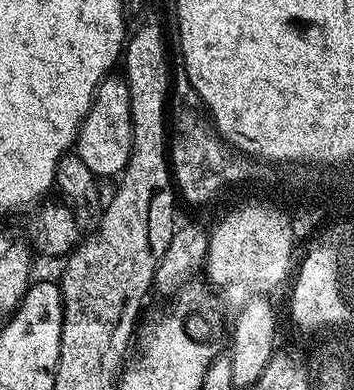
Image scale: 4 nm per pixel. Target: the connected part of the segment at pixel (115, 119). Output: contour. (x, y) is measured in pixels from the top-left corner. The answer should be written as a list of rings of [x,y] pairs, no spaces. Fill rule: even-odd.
[[[110,74],[97,88],[91,110],[77,132],[75,153],[97,178],[120,177],[129,164],[133,149],[133,123],[131,122],[131,94],[124,75]]]

